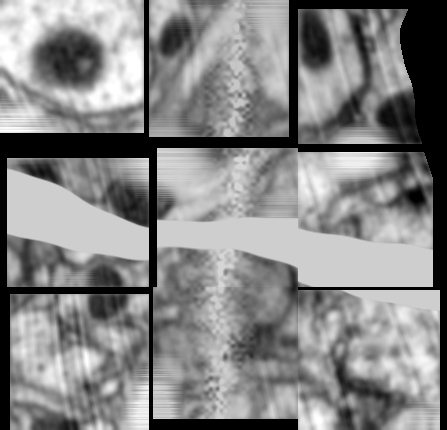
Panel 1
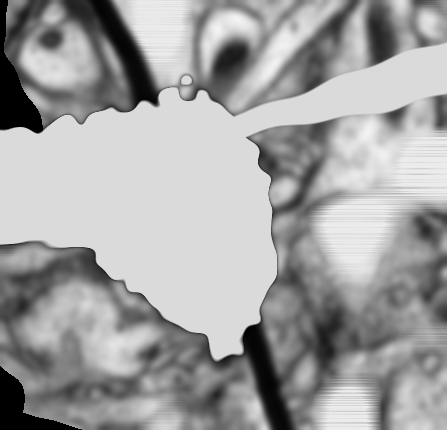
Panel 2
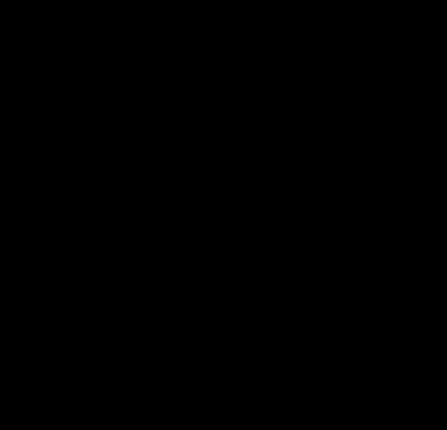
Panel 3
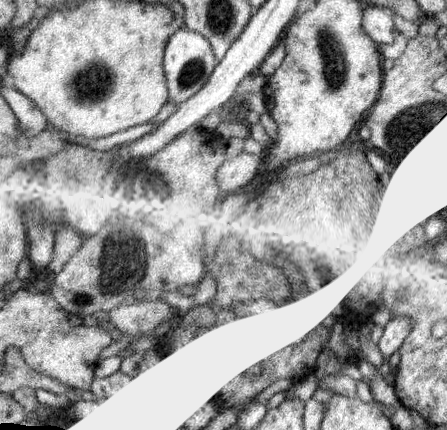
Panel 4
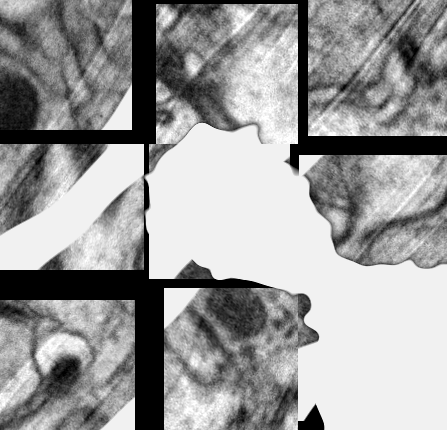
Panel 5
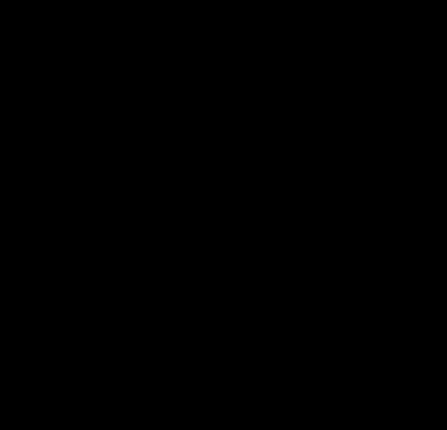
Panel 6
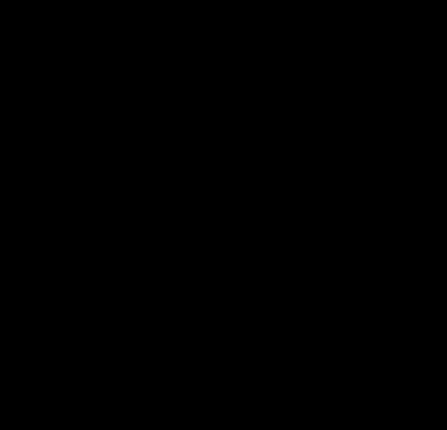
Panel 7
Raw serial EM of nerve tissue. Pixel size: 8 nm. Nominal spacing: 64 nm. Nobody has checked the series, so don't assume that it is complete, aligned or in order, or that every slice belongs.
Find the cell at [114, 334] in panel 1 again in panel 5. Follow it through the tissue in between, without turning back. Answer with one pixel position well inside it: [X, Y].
[288, 370]

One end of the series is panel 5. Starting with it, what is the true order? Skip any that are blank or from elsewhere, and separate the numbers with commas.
5, 2, 4, 1

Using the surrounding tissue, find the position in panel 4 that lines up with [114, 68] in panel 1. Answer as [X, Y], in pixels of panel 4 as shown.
[128, 96]

